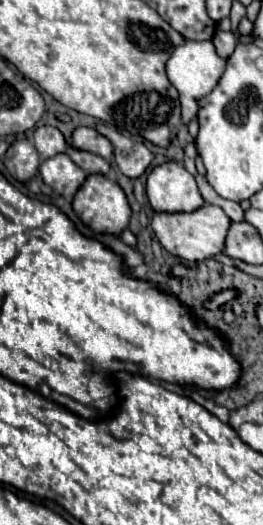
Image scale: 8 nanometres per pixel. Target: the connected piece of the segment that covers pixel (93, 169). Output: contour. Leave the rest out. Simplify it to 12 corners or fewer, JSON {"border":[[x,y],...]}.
{"border":[[74,150],[68,156],[88,174],[110,174],[110,164],[96,154]]}

